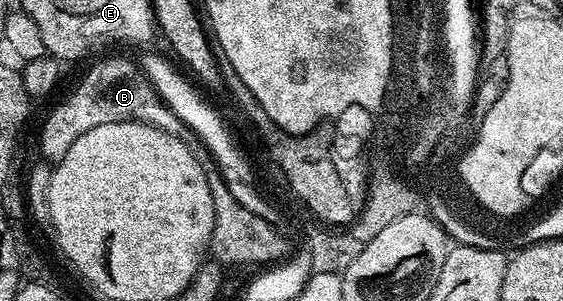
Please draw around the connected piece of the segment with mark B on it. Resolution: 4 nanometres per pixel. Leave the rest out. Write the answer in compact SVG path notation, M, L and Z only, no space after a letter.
M106 58L98 62L78 82L78 87L50 110L54 118L108 118L111 122L143 122L152 128L160 128L182 139L192 156L206 174L208 188L212 192L214 205L214 231L210 237L209 253L214 254L218 262L226 266L242 266L247 262L256 268L266 268L287 257L286 242L278 235L278 226L273 221L262 219L254 212L244 208L240 201L228 190L224 176L218 171L216 160L201 139L197 137L172 112L172 108L158 95L156 88L146 78L145 72L137 61L129 62L126 58Z

